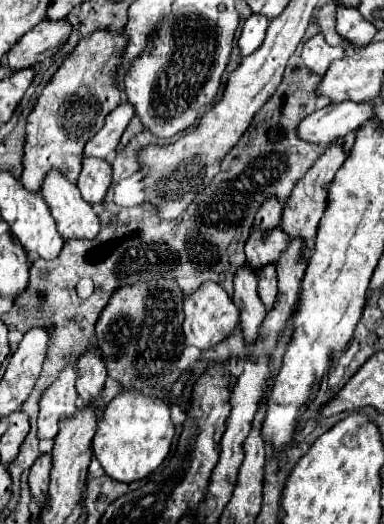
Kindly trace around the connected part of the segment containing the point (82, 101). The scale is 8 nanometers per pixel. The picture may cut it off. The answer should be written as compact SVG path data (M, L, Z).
M95 31L79 41L75 51L69 57L65 57L59 71L47 83L27 119L27 143L21 175L21 183L25 189L39 193L43 179L53 169L65 173L67 179L73 185L77 185L83 161L83 145L85 157L107 159L111 153L115 153L125 127L135 115L129 103L121 103L121 93L113 79L113 71L121 63L123 47L125 47L123 35Z

